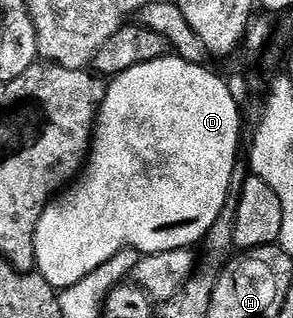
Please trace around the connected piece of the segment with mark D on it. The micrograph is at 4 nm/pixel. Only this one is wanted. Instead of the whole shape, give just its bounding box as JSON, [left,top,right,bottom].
[34,54,242,290]

